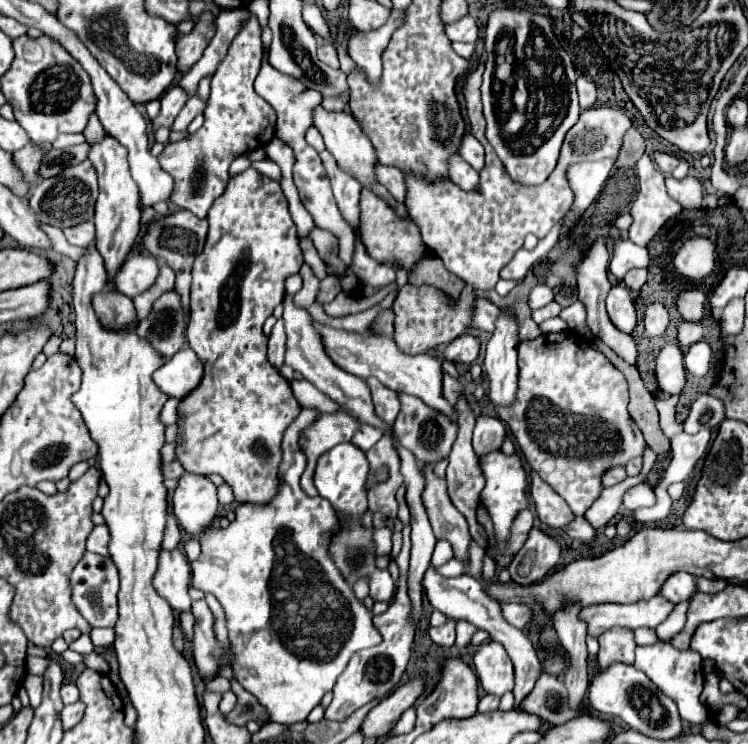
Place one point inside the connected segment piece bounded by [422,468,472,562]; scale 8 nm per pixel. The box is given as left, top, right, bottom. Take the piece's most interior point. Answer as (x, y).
(448, 523)

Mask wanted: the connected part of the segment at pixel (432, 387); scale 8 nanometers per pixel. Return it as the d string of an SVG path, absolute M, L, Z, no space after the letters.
M312 322L314 330L320 334L322 344L326 348L326 354L330 356L332 362L336 362L338 368L360 376L360 378L378 378L384 386L388 386L390 390L396 392L404 392L404 394L412 394L418 396L420 400L424 400L428 406L448 414L450 418L456 420L456 410L442 398L442 364L438 358L430 356L430 354L418 354L418 356L410 356L404 354L392 336L376 336L376 334L358 334L358 332L348 332L348 330L336 330L328 324L322 322Z

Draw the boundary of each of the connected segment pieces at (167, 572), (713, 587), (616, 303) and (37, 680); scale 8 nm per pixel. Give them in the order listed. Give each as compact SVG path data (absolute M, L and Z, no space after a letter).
M160 550L158 572L154 576L154 588L176 610L190 610L190 564L186 556L176 550Z
M698 578L698 592L704 594L718 594L720 590L726 588L726 580L706 580L706 578Z
M616 284L612 286L608 298L606 298L606 308L610 320L626 334L630 334L636 326L636 310L634 310L634 300L628 292L626 286Z
M28 676L24 688L30 696L30 706L36 708L42 702L42 676Z

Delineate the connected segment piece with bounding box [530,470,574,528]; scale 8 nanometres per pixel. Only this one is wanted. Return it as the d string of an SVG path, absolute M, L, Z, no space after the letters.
M532 470L530 474L530 498L534 502L536 516L550 528L562 528L574 518L568 504Z

